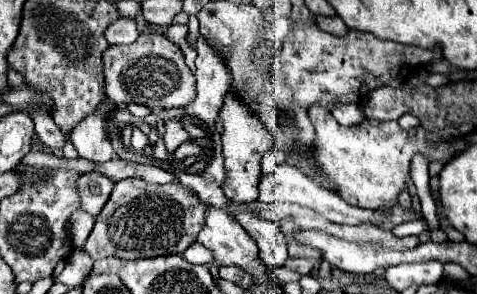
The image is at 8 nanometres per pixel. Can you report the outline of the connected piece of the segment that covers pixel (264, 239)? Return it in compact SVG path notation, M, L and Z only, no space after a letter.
M235 210L235 218L247 230L247 234L257 242L261 250L261 258L271 268L281 268L287 260L287 242L279 230L279 226L265 218L255 218L247 214L247 210Z

